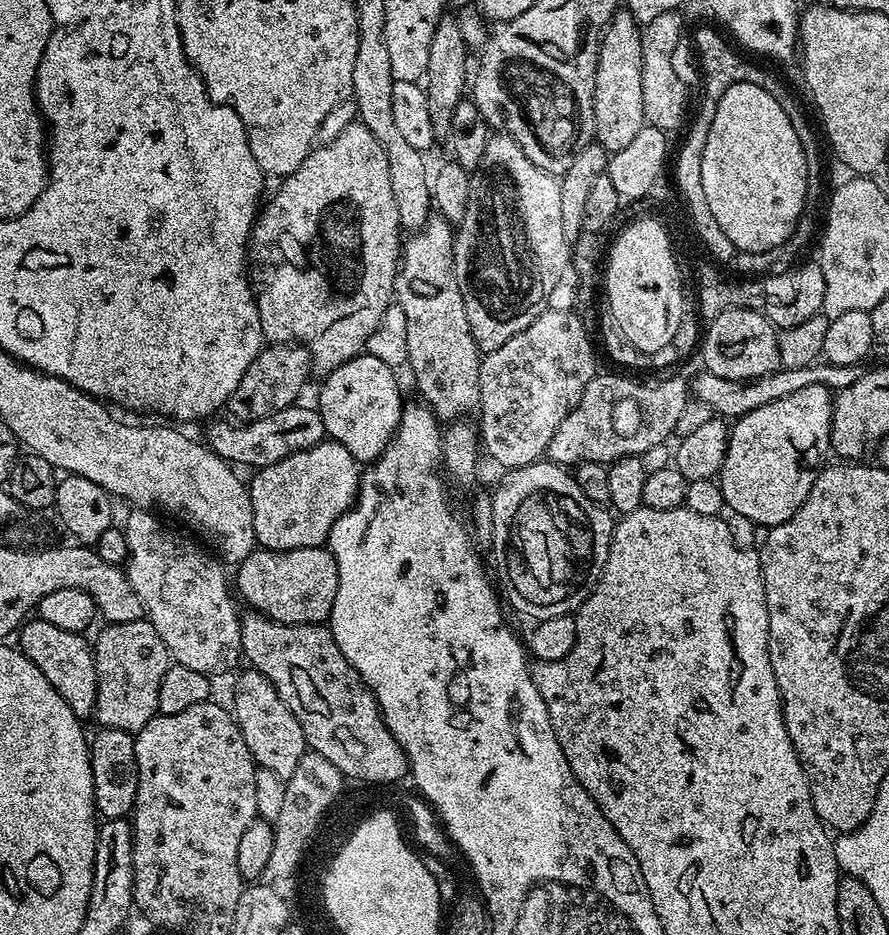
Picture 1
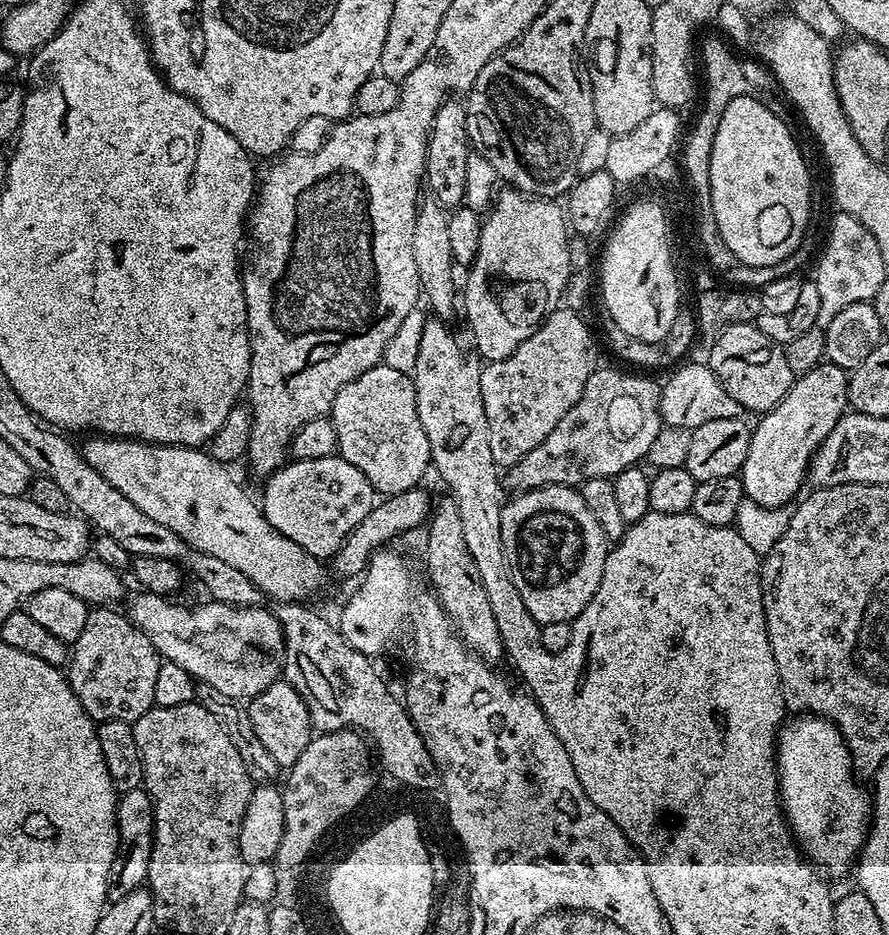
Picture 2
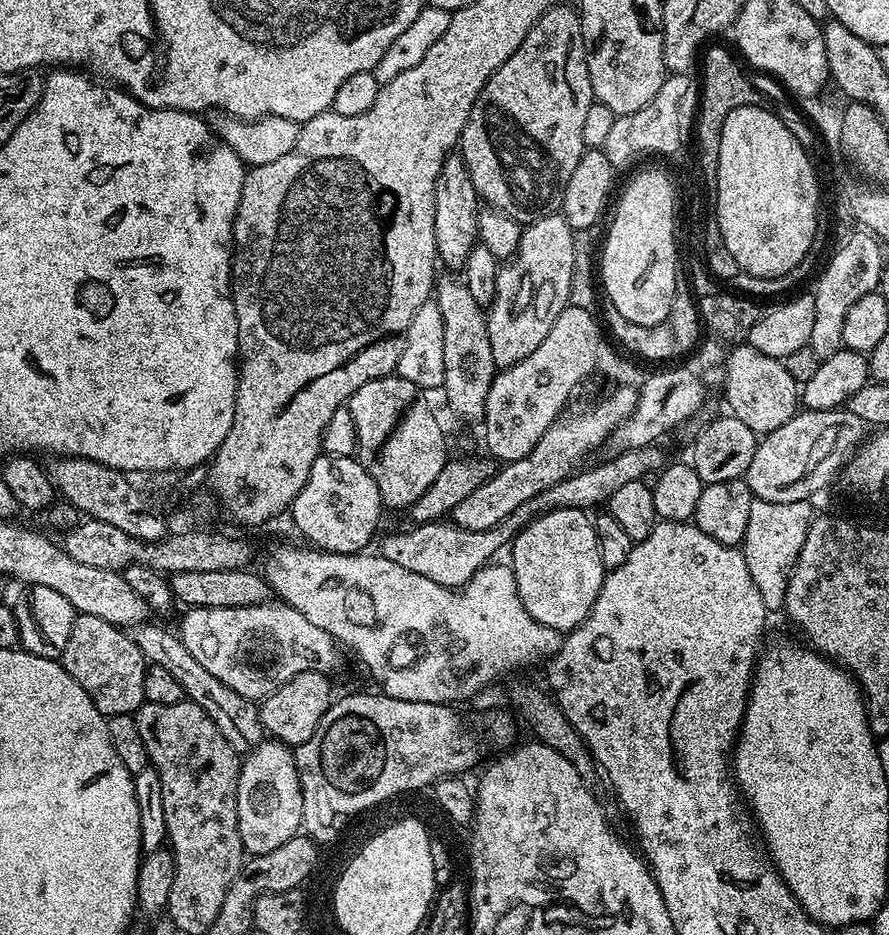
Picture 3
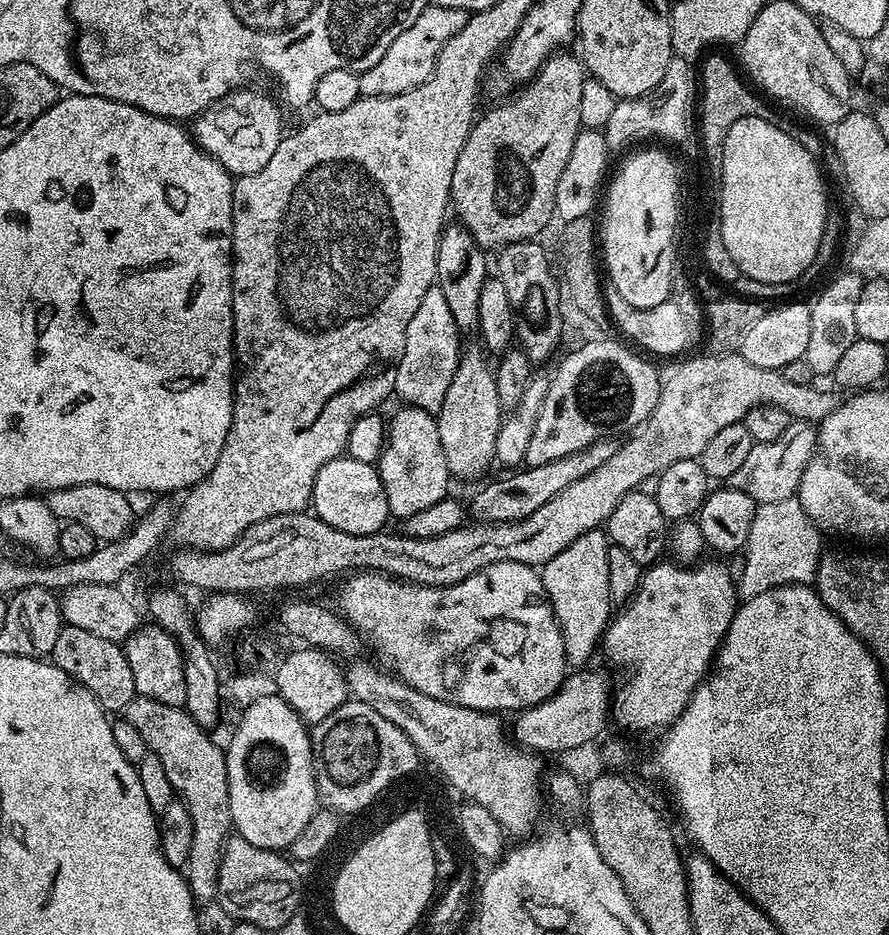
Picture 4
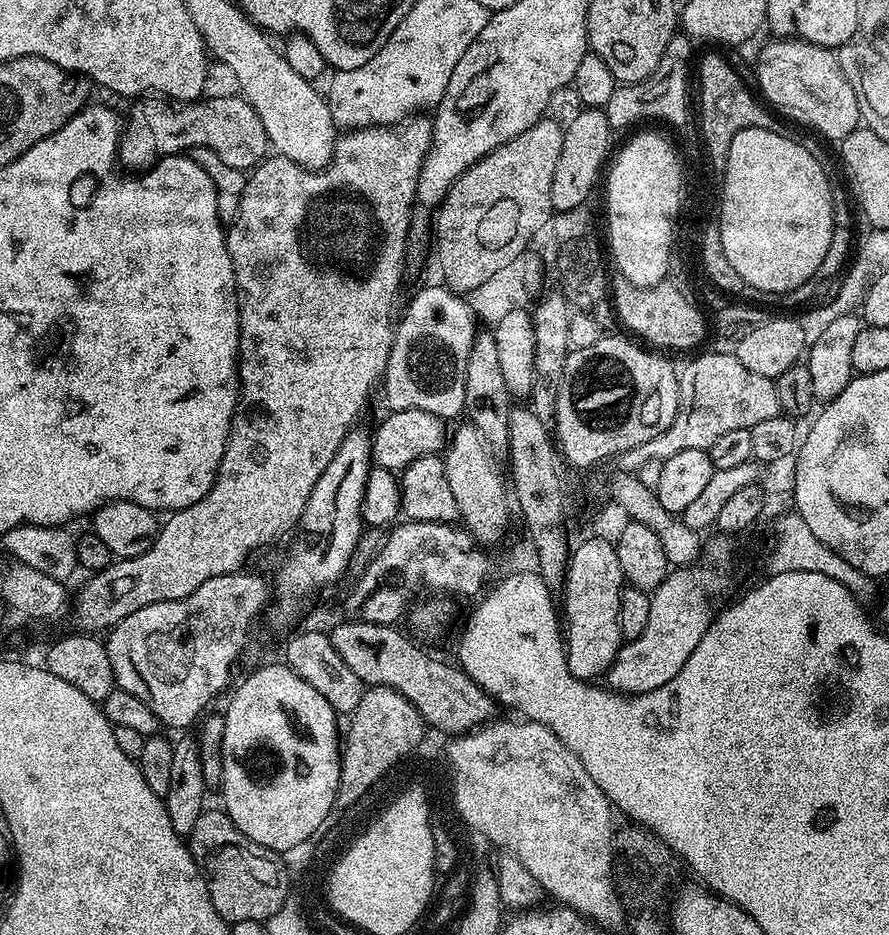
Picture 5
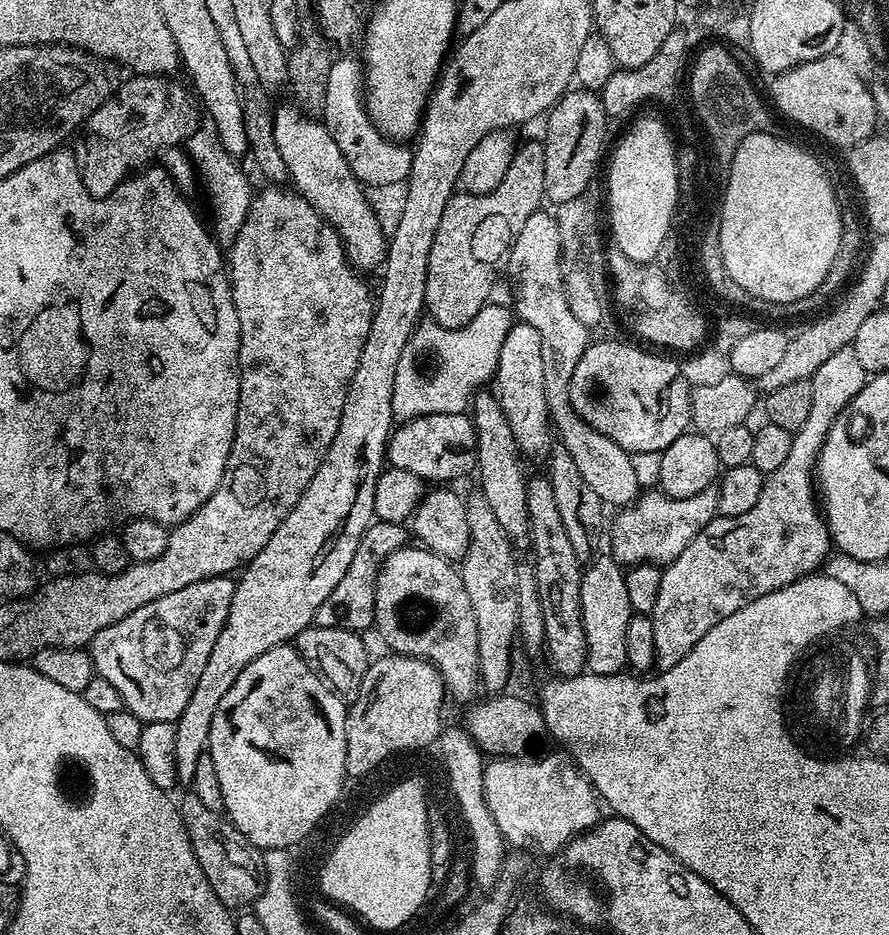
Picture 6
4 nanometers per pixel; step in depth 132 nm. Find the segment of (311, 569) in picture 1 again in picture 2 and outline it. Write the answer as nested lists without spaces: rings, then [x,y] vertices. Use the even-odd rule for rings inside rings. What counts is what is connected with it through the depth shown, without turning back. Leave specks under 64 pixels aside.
[[[417,486],[400,492],[396,496],[390,496],[381,499],[376,507],[370,510],[370,514],[366,514],[366,518],[362,518],[362,522],[358,522],[358,526],[354,526],[354,530],[346,538],[346,542],[338,549],[335,556],[331,557],[330,568],[337,572],[340,576],[359,577],[364,569],[368,566],[373,552],[383,546],[391,545],[395,536],[400,536],[403,532],[408,532],[411,528],[416,528],[425,523],[430,515],[430,499],[423,492],[423,487]]]

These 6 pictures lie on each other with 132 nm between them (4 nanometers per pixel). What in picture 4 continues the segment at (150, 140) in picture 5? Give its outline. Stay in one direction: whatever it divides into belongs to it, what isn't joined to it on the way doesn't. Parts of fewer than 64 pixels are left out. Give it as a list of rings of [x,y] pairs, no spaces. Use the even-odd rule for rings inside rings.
[[[233,90],[218,98],[208,109],[195,117],[190,124],[190,135],[203,152],[215,158],[233,177],[249,176],[274,155],[278,142],[286,135],[284,120],[280,117],[281,105],[260,92]]]

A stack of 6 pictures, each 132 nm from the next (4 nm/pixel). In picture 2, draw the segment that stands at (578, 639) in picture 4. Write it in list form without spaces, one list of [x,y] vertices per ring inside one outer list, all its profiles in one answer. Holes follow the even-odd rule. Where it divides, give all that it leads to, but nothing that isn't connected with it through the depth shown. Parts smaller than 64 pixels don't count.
[[[567,484],[542,486],[511,498],[502,507],[502,546],[512,570],[512,581],[526,610],[539,625],[575,620],[590,598],[594,598],[610,551],[598,522],[594,522],[594,514],[586,510],[579,491]]]

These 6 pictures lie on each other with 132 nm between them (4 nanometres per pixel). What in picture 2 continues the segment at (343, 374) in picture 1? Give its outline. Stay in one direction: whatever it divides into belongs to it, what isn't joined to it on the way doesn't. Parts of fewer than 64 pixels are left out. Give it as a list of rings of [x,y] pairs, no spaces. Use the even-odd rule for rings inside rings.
[[[378,363],[366,370],[354,382],[348,382],[338,390],[332,403],[330,419],[338,434],[336,451],[350,466],[358,466],[368,481],[376,487],[377,493],[385,497],[396,496],[417,487],[427,472],[430,472],[432,455],[430,442],[426,442],[426,430],[422,430],[422,422],[418,422],[418,406],[416,391],[412,385],[412,377],[402,370],[390,370],[390,366]]]

